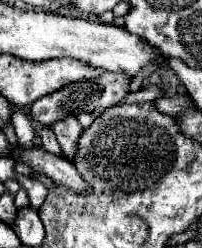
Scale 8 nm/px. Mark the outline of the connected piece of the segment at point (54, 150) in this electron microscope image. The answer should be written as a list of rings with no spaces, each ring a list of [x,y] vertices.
[[[51,128],[41,130],[41,132],[39,132],[39,138],[41,138],[41,148],[43,148],[43,150],[47,150],[47,152],[51,152],[51,154],[55,154],[55,156],[61,156],[59,142],[57,142],[57,138],[55,138],[55,134],[53,134]]]

